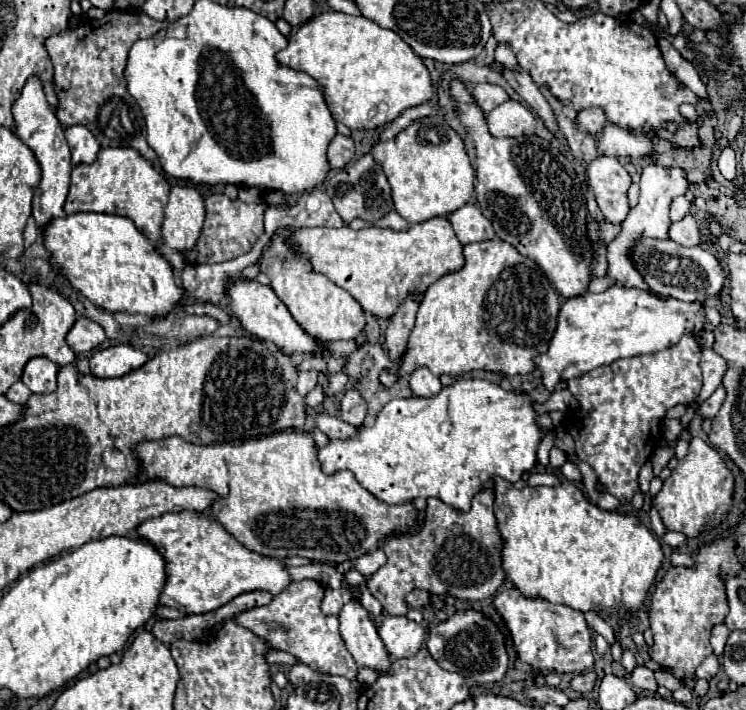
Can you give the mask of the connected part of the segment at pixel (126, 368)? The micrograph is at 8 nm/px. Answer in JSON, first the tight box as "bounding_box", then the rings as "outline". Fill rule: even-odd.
{"bounding_box":[91,345,147,377],"outline":[[[115,345],[93,353],[91,373],[95,377],[121,377],[139,369],[147,359],[147,353],[131,345]]]}

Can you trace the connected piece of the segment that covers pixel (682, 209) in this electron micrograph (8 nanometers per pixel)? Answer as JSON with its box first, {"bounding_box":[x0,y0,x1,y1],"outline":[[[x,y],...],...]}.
{"bounding_box":[671,195,693,221],"outline":[[[685,195],[673,199],[673,203],[671,203],[671,221],[681,221],[691,211],[691,207],[693,207],[693,203]]]}

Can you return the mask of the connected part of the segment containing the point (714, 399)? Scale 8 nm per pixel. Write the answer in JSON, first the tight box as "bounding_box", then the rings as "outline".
{"bounding_box":[697,387,725,419],"outline":[[[717,387],[717,389],[715,389],[715,393],[699,405],[697,415],[699,415],[701,419],[713,419],[713,417],[715,417],[715,413],[719,411],[721,403],[723,403],[723,397],[725,397],[725,389],[723,389],[723,387]]]}

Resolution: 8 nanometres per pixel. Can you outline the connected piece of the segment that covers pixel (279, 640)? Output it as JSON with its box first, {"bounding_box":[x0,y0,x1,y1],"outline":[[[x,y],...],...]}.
{"bounding_box":[235,579,357,679],"outline":[[[311,579],[293,581],[283,593],[275,595],[269,605],[249,609],[247,613],[237,615],[235,621],[239,625],[251,629],[261,639],[265,639],[271,649],[289,651],[301,663],[311,665],[313,669],[319,669],[323,673],[335,673],[335,675],[341,675],[347,679],[355,679],[357,667],[339,635],[337,617],[335,615],[325,617],[319,609],[323,593],[325,593],[325,589],[317,581],[311,581]]]}

